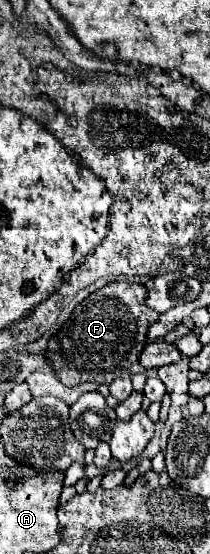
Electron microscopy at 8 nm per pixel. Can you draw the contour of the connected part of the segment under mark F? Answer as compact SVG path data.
M113 281L85 297L47 343L45 359L55 375L67 387L85 381L109 385L113 379L129 375L129 367L139 361L147 345L147 327L159 319L159 313L145 305L145 297L147 289L143 285L127 281Z

